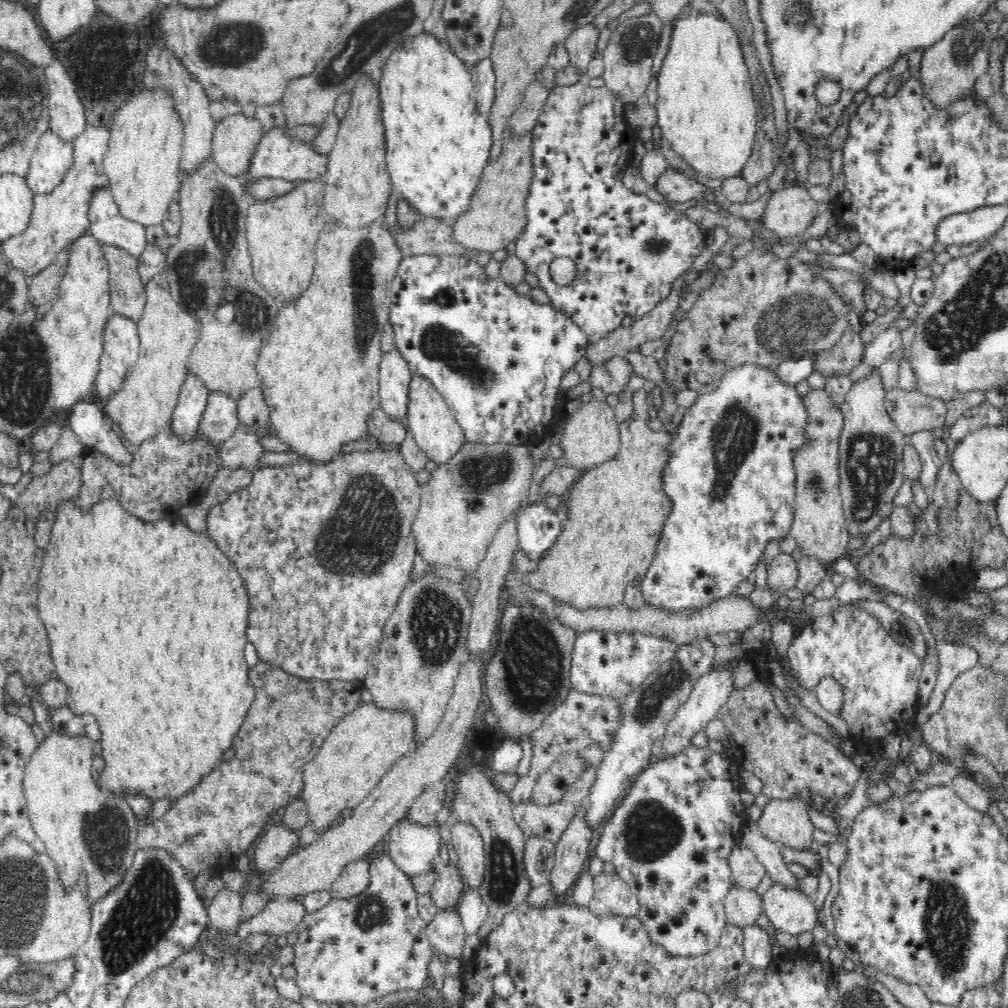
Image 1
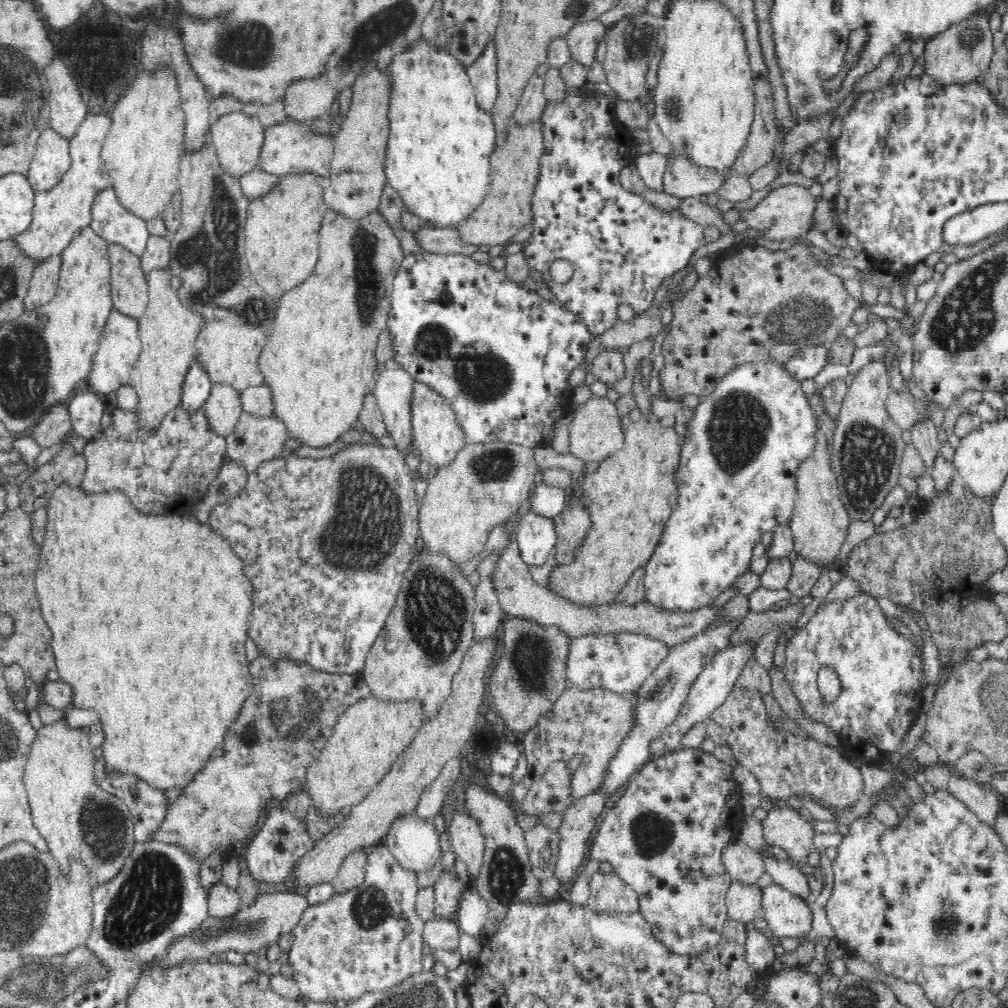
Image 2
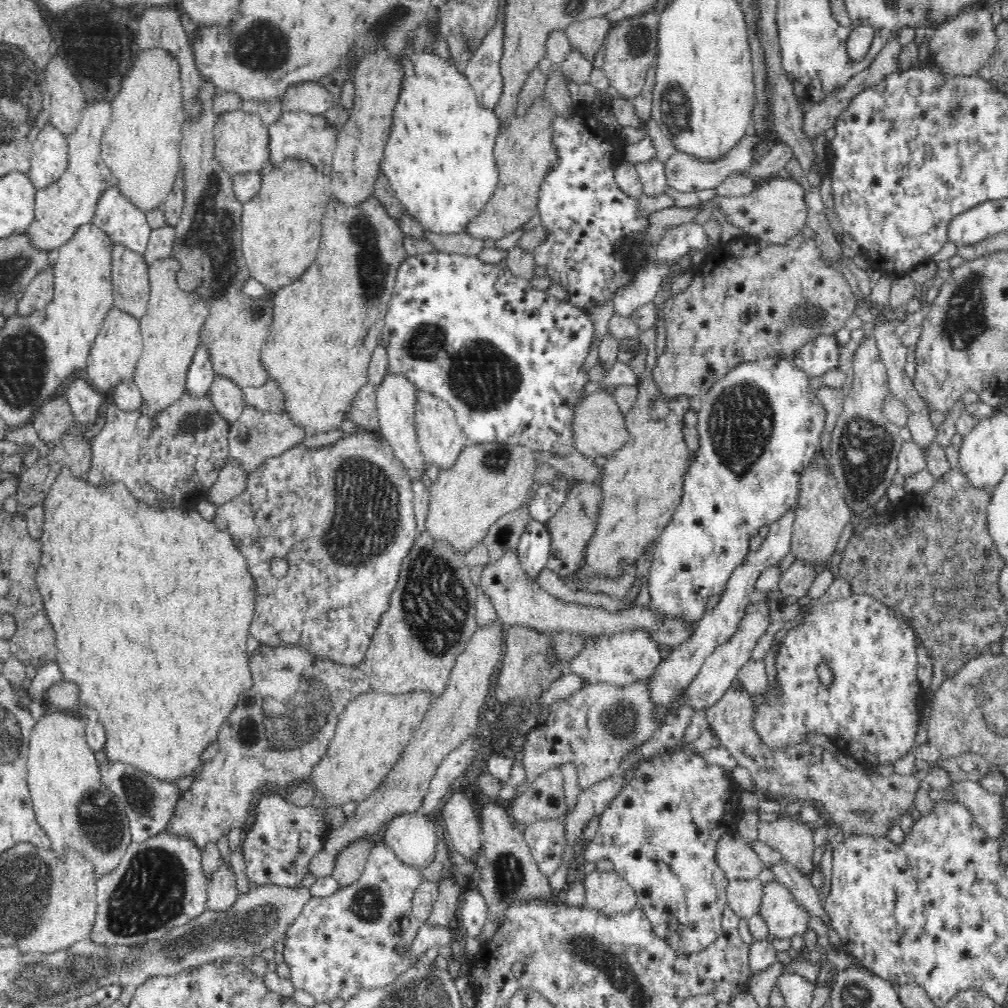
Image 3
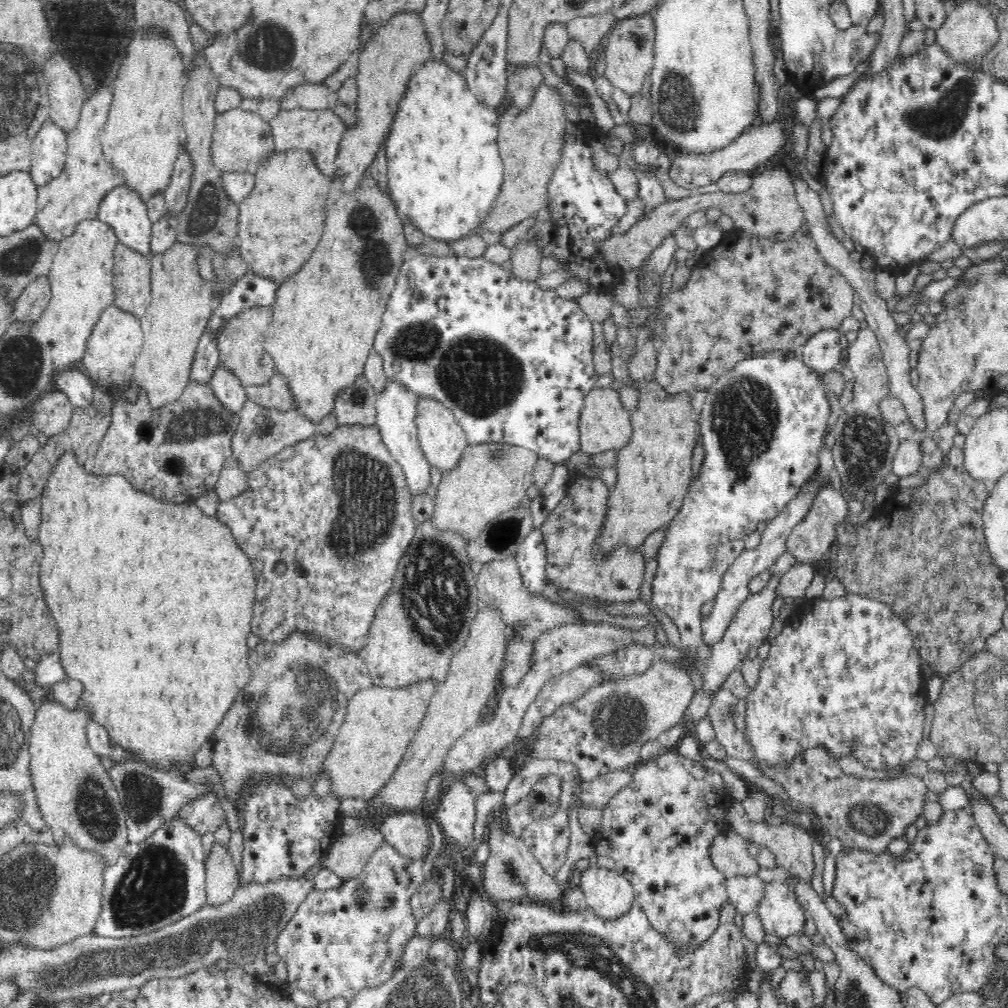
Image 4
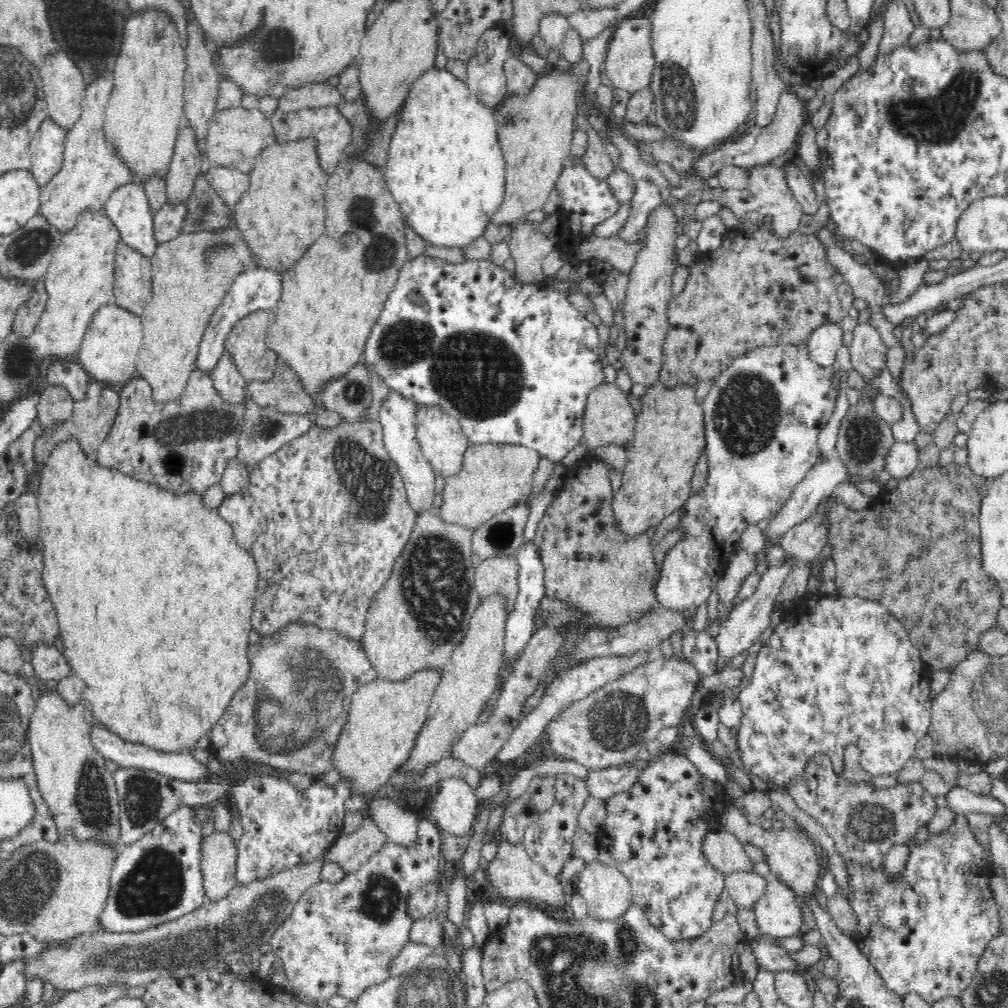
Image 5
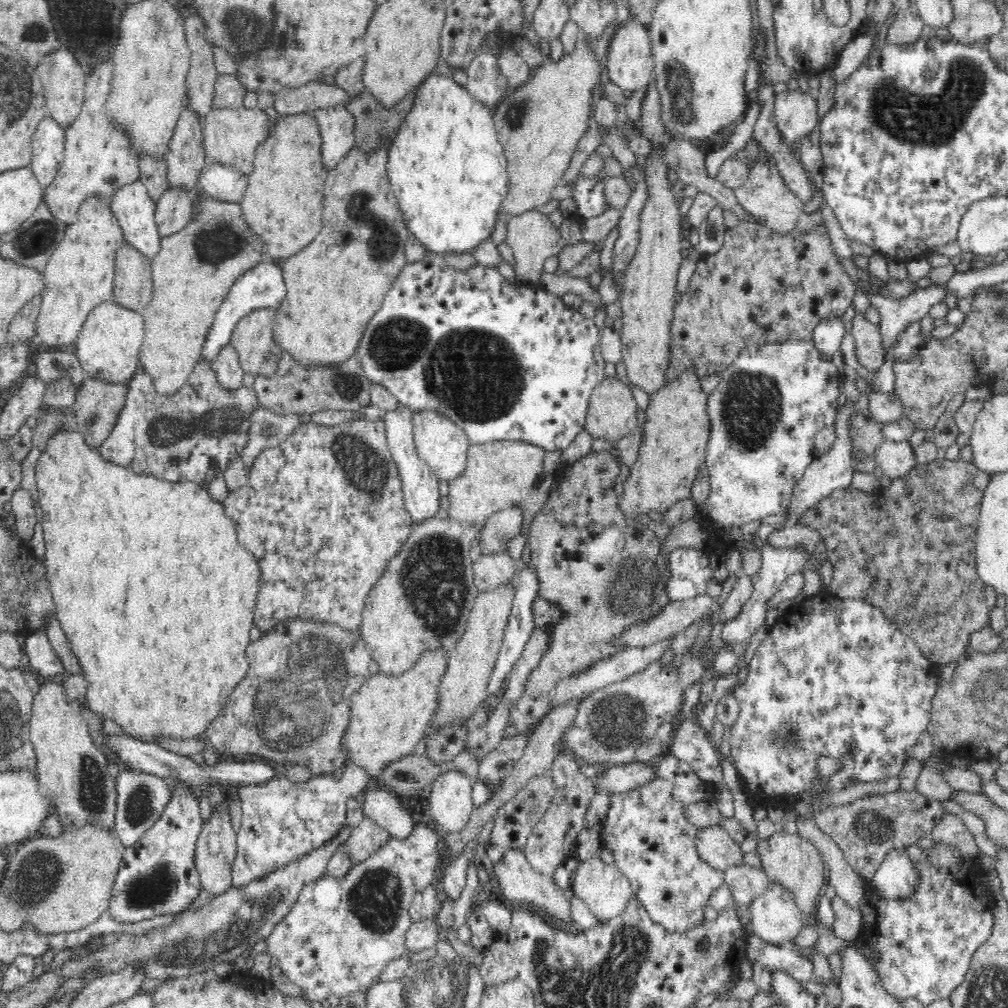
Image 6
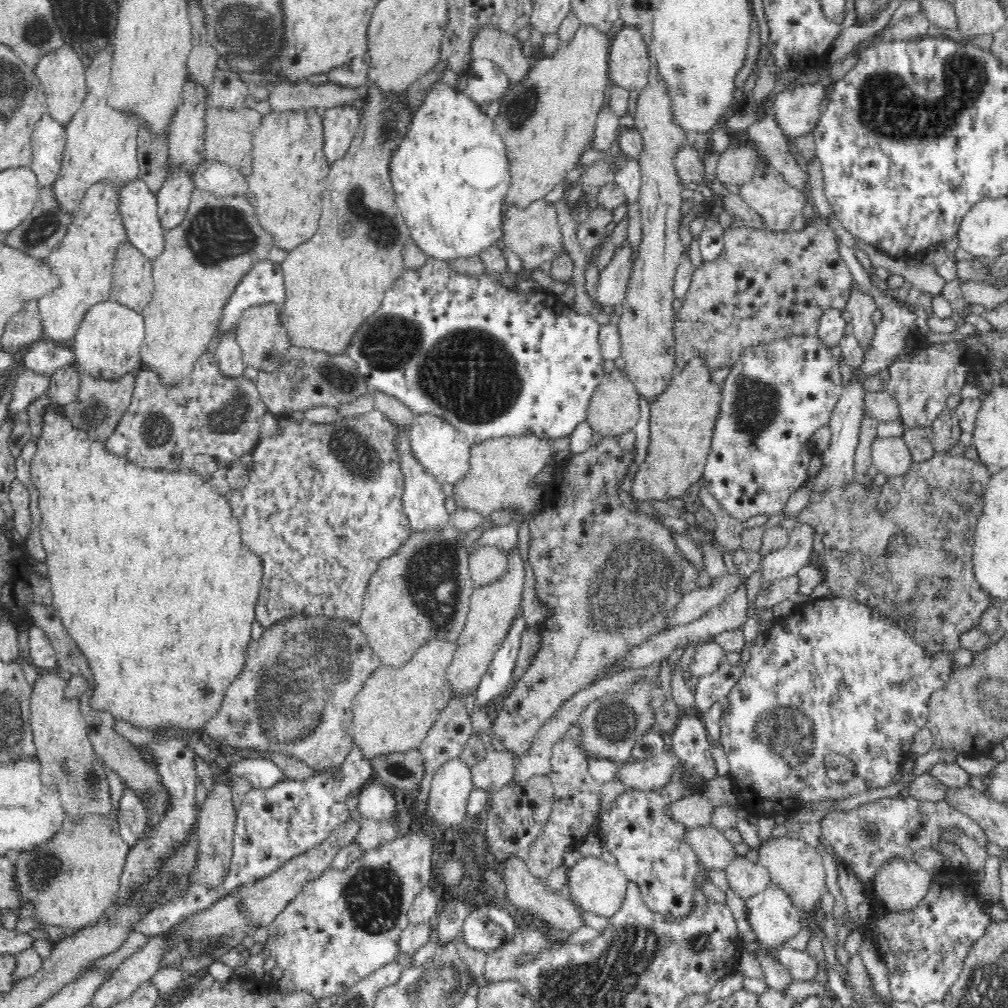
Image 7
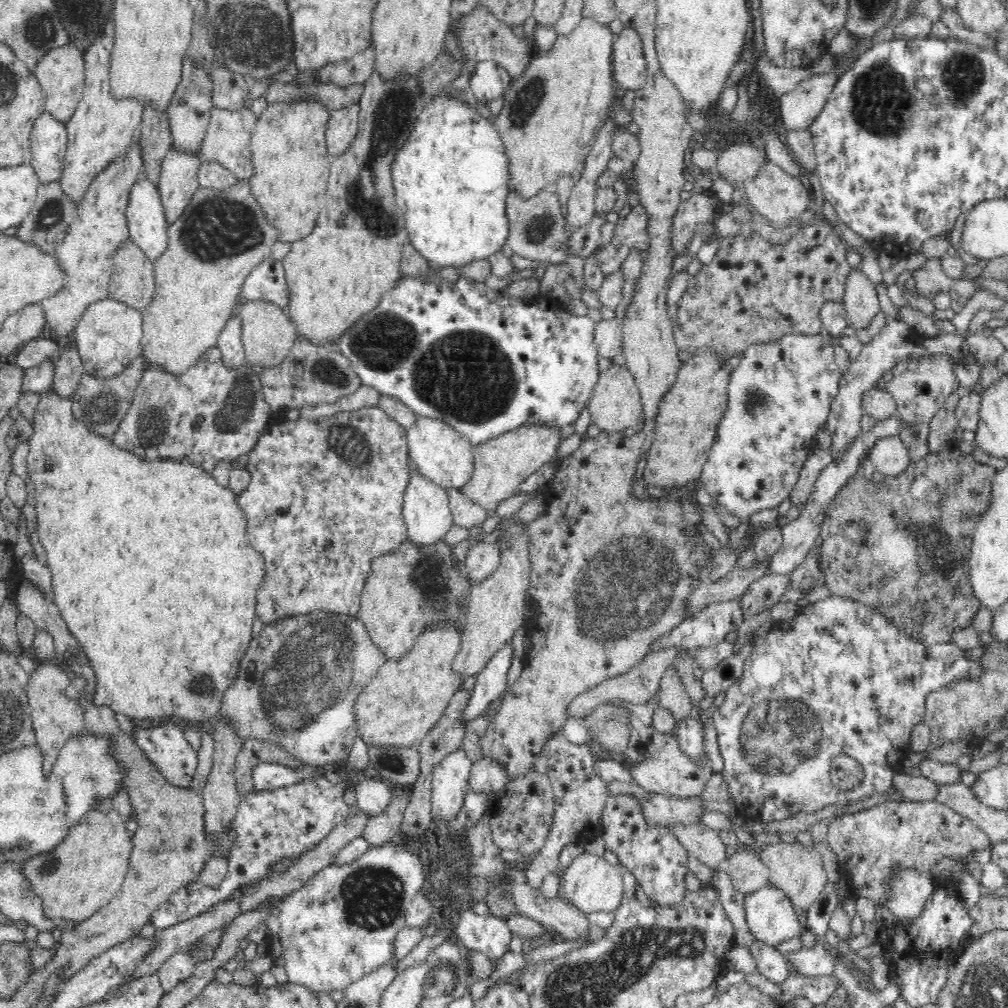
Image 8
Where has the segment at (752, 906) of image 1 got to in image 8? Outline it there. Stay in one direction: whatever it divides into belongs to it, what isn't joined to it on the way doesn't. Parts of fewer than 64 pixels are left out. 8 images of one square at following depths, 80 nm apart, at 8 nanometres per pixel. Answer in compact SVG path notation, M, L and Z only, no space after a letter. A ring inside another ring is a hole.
M736 851L728 858L724 868L734 887L745 895L770 885L768 866L759 858L758 851Z

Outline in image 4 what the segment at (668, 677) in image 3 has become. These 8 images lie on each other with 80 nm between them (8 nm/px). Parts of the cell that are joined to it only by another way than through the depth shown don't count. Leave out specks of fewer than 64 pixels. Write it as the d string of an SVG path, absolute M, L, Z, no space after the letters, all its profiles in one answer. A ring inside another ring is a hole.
M820 468L816 469L813 477L806 481L794 495L794 498L786 506L784 510L772 518L767 523L767 527L762 532L761 542L755 549L743 550L735 561L728 566L726 572L723 574L720 581L720 588L715 596L715 604L710 614L701 622L702 630L704 633L704 639L713 645L720 640L720 637L724 634L724 629L728 626L732 615L736 612L740 603L748 596L748 583L752 577L755 577L759 572L766 571L768 567L775 563L776 559L785 552L786 537L791 533L791 530L810 513L810 510L814 505L814 498L816 494L831 484L832 478L828 472L824 472Z

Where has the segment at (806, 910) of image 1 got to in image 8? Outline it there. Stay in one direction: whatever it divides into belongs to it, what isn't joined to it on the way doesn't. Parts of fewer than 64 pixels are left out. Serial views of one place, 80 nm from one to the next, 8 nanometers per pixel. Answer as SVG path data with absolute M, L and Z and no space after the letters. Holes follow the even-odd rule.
M771 885L746 895L744 908L750 932L767 945L775 947L802 932L798 910L783 891Z

